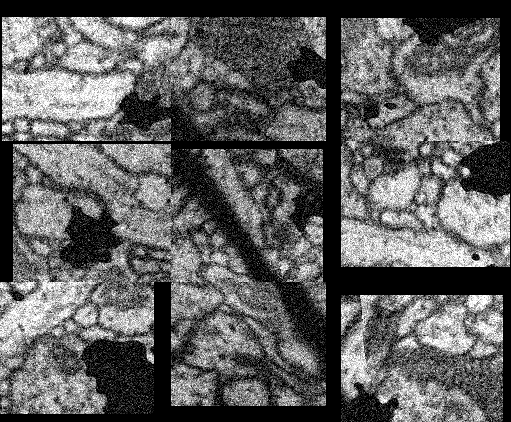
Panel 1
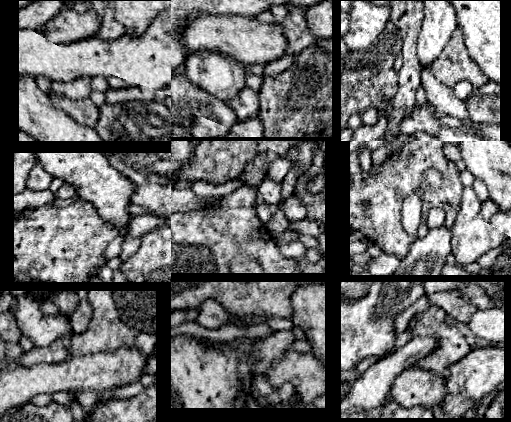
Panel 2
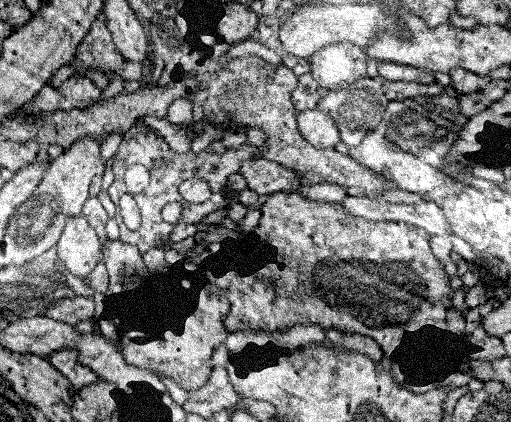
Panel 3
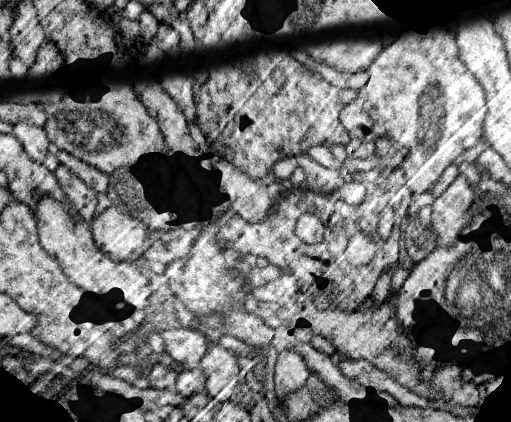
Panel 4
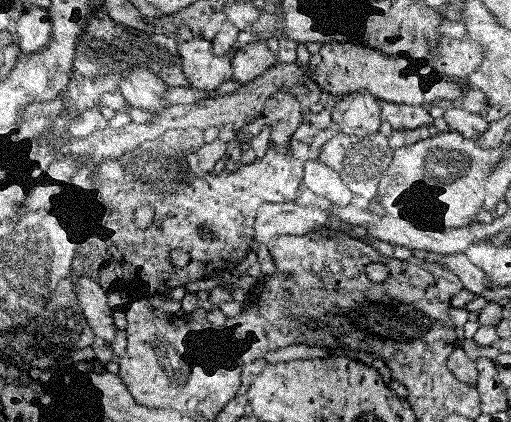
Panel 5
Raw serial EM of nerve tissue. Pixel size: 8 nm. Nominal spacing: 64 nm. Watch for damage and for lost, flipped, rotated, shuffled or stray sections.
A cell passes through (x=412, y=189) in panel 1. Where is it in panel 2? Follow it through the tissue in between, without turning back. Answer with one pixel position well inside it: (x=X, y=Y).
(x=42, y=331)

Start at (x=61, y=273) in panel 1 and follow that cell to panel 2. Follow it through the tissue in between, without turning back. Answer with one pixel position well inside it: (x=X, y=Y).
(x=244, y=105)

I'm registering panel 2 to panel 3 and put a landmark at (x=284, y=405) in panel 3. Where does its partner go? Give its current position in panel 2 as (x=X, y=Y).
(x=245, y=377)

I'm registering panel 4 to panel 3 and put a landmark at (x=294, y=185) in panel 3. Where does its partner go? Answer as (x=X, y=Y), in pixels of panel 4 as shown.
(x=234, y=176)

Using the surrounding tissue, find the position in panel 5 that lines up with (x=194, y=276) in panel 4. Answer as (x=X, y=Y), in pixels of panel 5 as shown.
(x=282, y=122)

